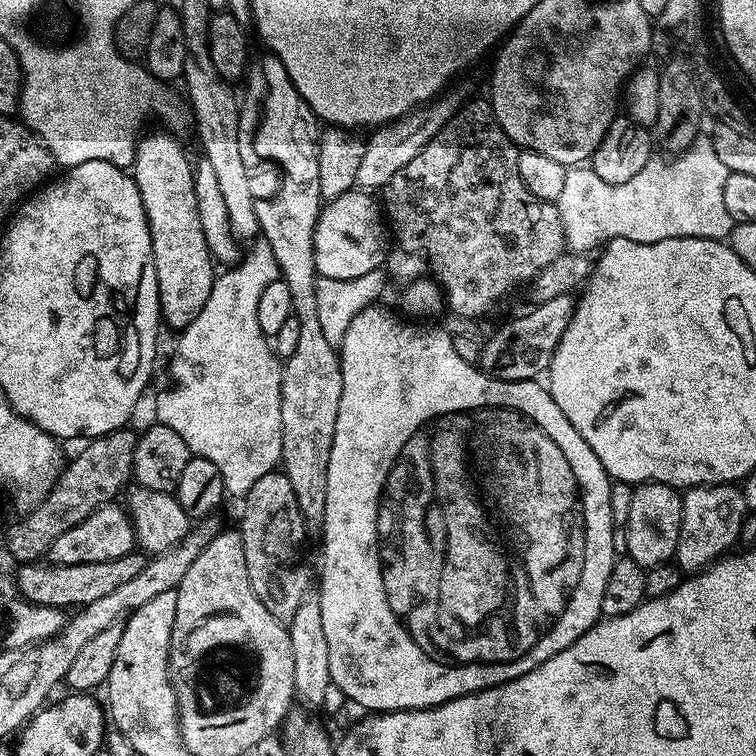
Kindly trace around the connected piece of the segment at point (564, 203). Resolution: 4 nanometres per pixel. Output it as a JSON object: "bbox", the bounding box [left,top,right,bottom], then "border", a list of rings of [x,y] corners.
{"bbox":[554,138,734,253],"border":[[[697,138],[685,152],[675,158],[653,158],[630,178],[630,182],[602,182],[591,166],[568,168],[562,194],[554,201],[562,218],[565,245],[573,252],[591,253],[614,238],[630,238],[630,242],[662,242],[666,238],[706,238],[727,241],[734,227],[730,210],[726,210],[725,187],[728,171],[714,154],[711,139]]]}

